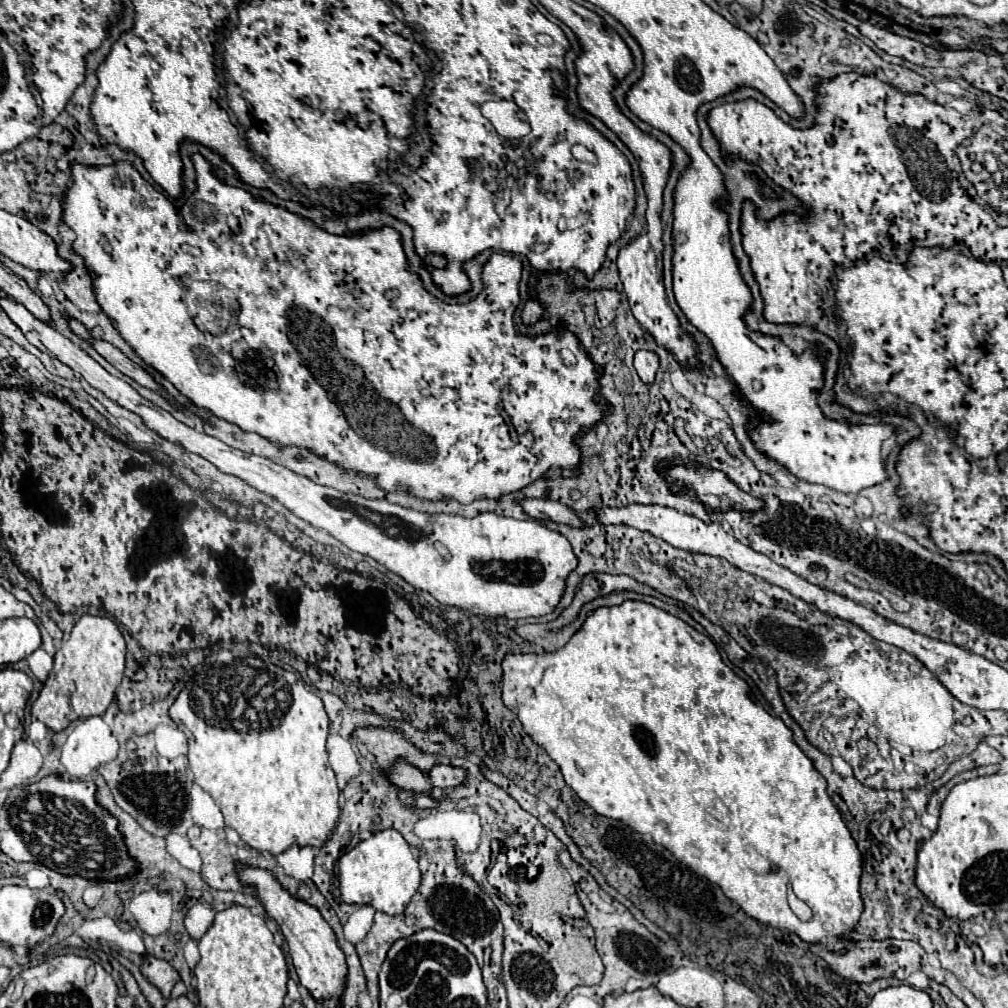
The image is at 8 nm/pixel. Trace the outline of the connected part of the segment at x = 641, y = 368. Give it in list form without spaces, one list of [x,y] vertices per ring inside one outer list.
[[[642,349],[634,355],[634,367],[636,367],[636,371],[638,371],[638,375],[644,383],[654,381],[654,375],[658,371],[658,363],[660,361],[658,361],[658,355],[654,351],[644,351]]]

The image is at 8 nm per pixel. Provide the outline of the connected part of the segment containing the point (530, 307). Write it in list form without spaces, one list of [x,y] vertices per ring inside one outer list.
[[[528,301],[526,307],[524,307],[524,311],[522,311],[522,321],[524,321],[526,325],[530,325],[530,323],[538,321],[540,315],[542,315],[540,303],[538,303],[538,301]]]

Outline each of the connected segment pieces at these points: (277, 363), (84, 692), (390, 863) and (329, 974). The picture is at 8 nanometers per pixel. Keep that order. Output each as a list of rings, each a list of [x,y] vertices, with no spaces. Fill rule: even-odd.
[[[194,153],[190,159],[198,173],[196,179],[198,189],[180,207],[170,203],[170,199],[166,199],[164,193],[158,193],[150,183],[146,183],[142,175],[136,169],[132,169],[128,161],[106,165],[106,167],[82,167],[80,163],[74,163],[74,167],[70,167],[70,187],[66,189],[66,195],[62,199],[62,223],[76,233],[72,249],[76,255],[84,259],[86,269],[90,271],[98,305],[102,307],[102,311],[106,311],[106,315],[110,315],[116,331],[122,335],[122,339],[126,339],[126,343],[134,349],[134,353],[146,365],[154,367],[164,379],[168,379],[190,403],[214,413],[220,419],[226,419],[228,423],[238,425],[242,431],[254,431],[266,437],[276,447],[296,445],[308,449],[314,455],[324,457],[326,461],[338,465],[344,471],[356,471],[374,477],[378,487],[382,487],[384,491],[404,489],[410,495],[428,501],[456,499],[460,503],[472,503],[474,499],[500,499],[502,495],[522,491],[526,485],[534,483],[536,479],[542,479],[542,475],[546,475],[550,467],[562,467],[562,475],[574,475],[574,467],[582,463],[580,461],[582,453],[576,439],[590,433],[596,427],[596,423],[604,419],[606,411],[610,411],[610,405],[598,399],[598,365],[586,359],[586,351],[578,347],[578,339],[574,339],[570,331],[562,331],[562,325],[558,325],[556,329],[544,335],[518,333],[514,323],[514,311],[520,305],[520,291],[518,291],[520,275],[522,275],[520,259],[492,253],[486,265],[482,267],[482,279],[484,279],[482,293],[474,297],[470,303],[450,305],[430,295],[424,289],[422,279],[416,273],[408,271],[408,259],[402,249],[402,239],[394,227],[384,225],[384,227],[374,227],[374,229],[364,229],[358,233],[344,233],[344,235],[328,233],[326,229],[318,227],[314,221],[298,213],[292,213],[280,205],[272,205],[266,199],[252,195],[244,187],[228,185],[214,173],[214,165],[206,161],[200,153]],[[182,243],[198,247],[202,253],[190,255],[182,251],[180,249]],[[192,281],[214,281],[228,287],[240,303],[238,323],[234,327],[228,327],[222,335],[210,335],[200,331],[186,309],[186,291]],[[348,281],[356,281],[354,295],[344,293],[344,285]],[[160,305],[164,305],[162,309],[164,313],[160,313],[158,309]],[[562,347],[572,349],[578,361],[576,367],[568,369],[558,361],[558,349]],[[554,421],[556,425],[564,427],[562,433],[554,431]]]
[[[80,617],[70,633],[70,639],[62,643],[54,655],[54,669],[30,709],[32,717],[42,721],[52,731],[62,731],[74,719],[104,715],[122,681],[125,656],[126,642],[116,623],[108,617]]]
[[[394,829],[374,833],[368,841],[362,841],[352,851],[346,851],[340,857],[338,867],[339,889],[344,903],[370,905],[388,915],[400,915],[406,909],[408,901],[418,891],[422,877],[418,859],[410,851],[410,845]]]
[[[246,867],[246,869],[242,869],[240,879],[242,879],[242,883],[258,887],[258,899],[262,901],[268,915],[272,919],[276,919],[276,923],[280,925],[280,929],[288,941],[290,957],[296,967],[300,983],[310,991],[310,995],[314,995],[314,999],[326,999],[326,1003],[330,1003],[330,1007],[334,1007],[334,1003],[342,1003],[342,995],[344,995],[342,987],[346,987],[346,957],[336,943],[334,931],[322,919],[318,909],[288,895],[280,887],[280,883],[270,875],[270,871]]]

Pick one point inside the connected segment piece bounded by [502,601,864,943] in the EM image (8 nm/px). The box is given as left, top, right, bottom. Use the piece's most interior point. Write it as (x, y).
(648, 725)

